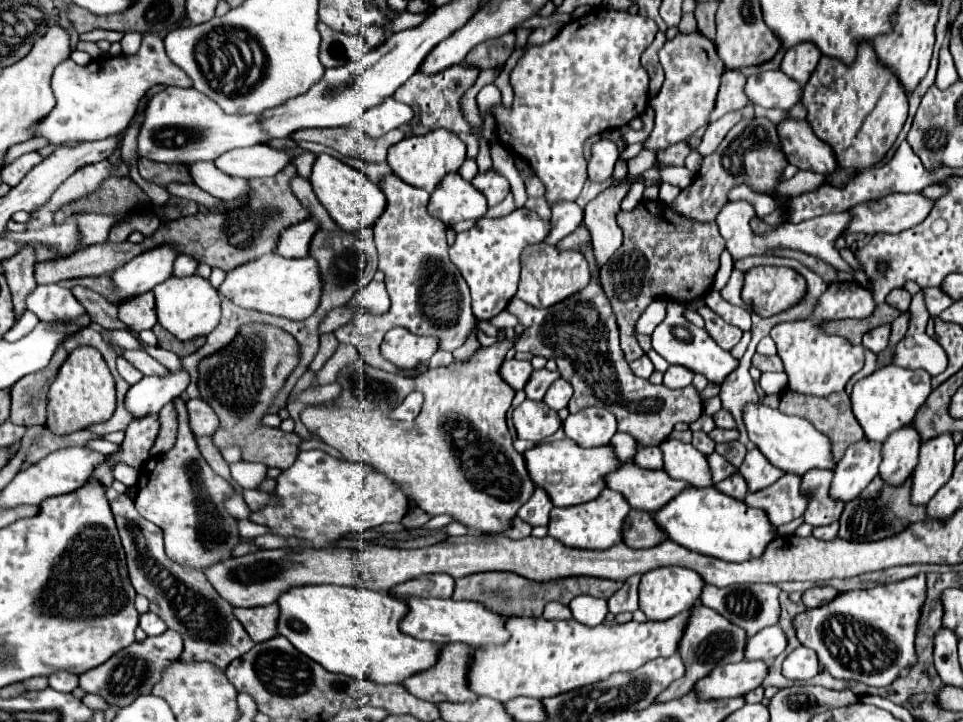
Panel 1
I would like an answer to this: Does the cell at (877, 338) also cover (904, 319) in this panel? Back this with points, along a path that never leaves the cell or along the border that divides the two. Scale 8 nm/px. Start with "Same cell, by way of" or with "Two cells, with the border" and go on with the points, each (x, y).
Two cells, with the border (889, 349), (891, 324)

